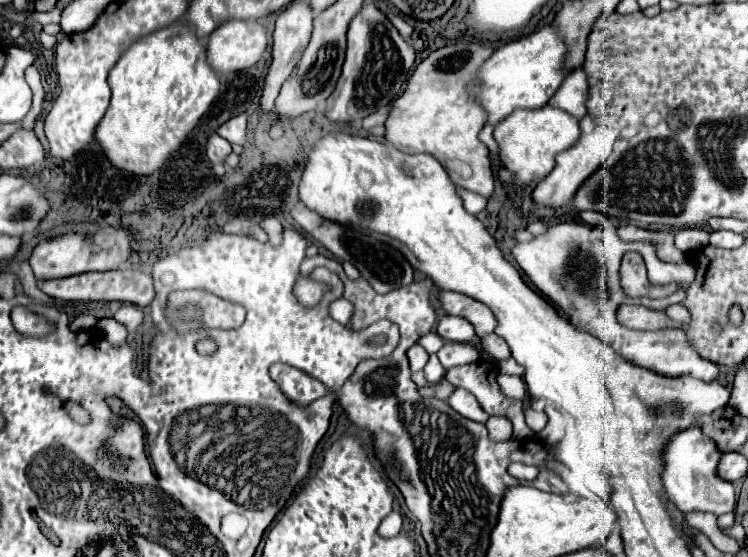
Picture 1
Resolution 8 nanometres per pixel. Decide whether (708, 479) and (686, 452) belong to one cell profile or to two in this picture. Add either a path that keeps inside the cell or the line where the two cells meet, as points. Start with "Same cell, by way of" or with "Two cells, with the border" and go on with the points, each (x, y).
Same cell, by way of (699, 466)

